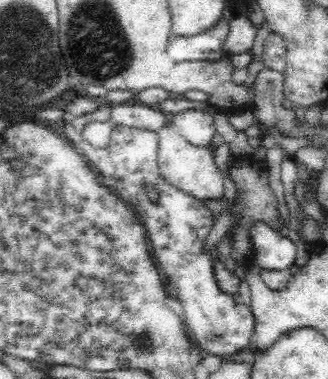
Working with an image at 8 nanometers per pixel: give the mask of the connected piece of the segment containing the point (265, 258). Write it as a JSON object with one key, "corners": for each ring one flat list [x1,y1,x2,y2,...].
{"corners":[[255,222,249,228,253,239,254,262,262,269,285,270,295,264,298,252,285,232,277,232,264,222]]}

